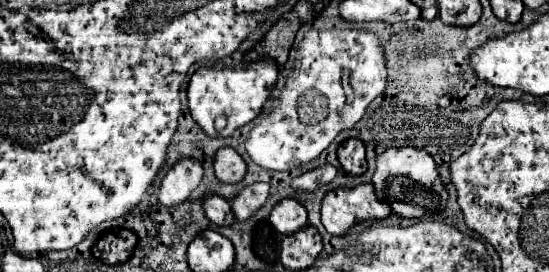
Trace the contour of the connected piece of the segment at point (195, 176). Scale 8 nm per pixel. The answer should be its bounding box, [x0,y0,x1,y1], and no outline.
[158,159,204,207]

